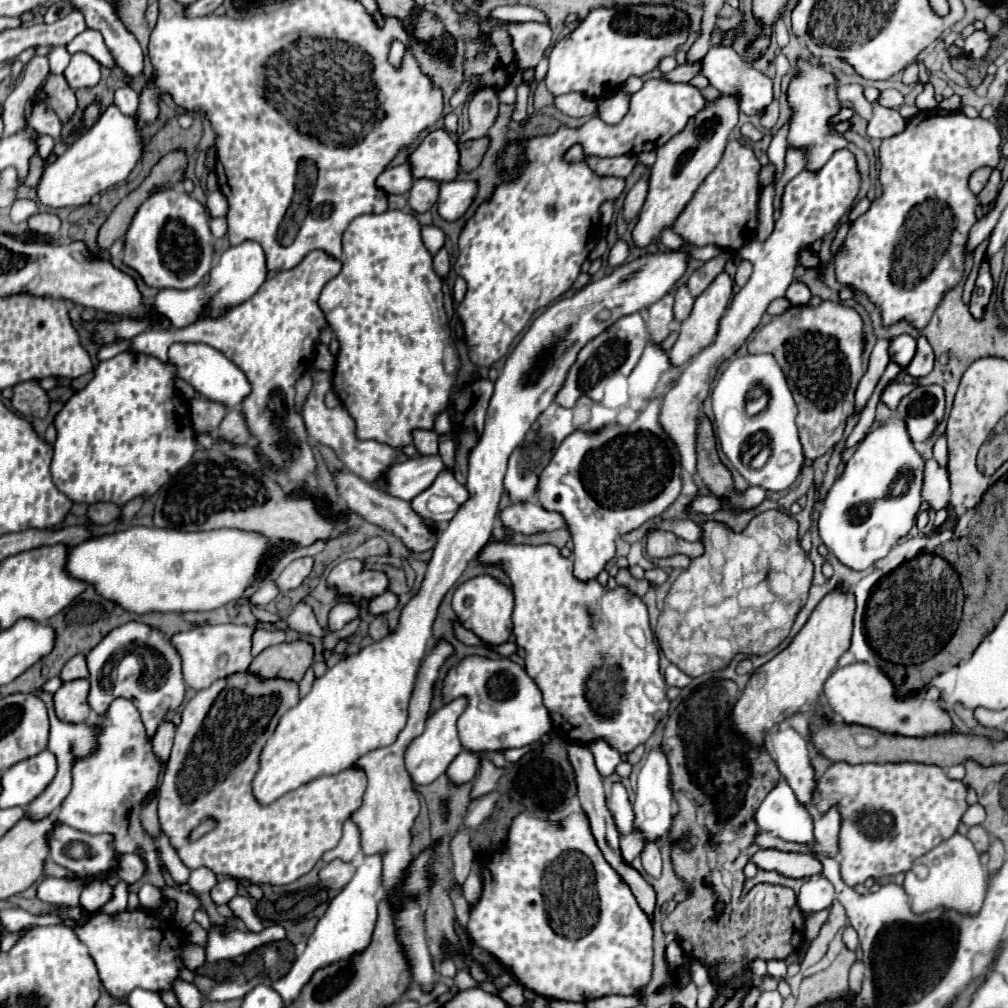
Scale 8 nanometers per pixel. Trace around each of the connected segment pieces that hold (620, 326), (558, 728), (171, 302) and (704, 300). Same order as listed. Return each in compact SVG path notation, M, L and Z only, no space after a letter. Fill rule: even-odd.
M634 312L630 316L622 316L620 320L616 320L610 328L606 328L600 336L596 336L594 340L590 340L578 354L578 360L574 362L574 366L568 372L566 384L564 388L556 394L556 402L570 408L574 406L574 402L580 396L588 396L596 402L602 400L604 396L604 386L606 386L606 378L614 376L614 374L624 374L628 376L630 370L636 366L636 362L640 360L640 354L644 350L648 342L646 336L646 322L640 316L640 312Z
M504 542L488 544L480 552L480 560L484 564L500 564L504 572L512 580L514 590L514 612L512 612L512 632L516 636L516 644L524 648L524 662L528 676L538 684L544 694L544 706L550 712L554 732L572 744L588 746L594 740L606 740L620 754L630 754L638 744L644 744L656 724L658 714L666 714L668 700L662 696L666 692L666 682L658 668L658 644L654 642L654 634L648 622L648 610L640 596L630 592L626 586L616 586L614 590L602 586L598 580L582 582L572 574L572 560L564 558L554 544L542 546L512 546ZM600 662L616 664L622 670L622 678L626 682L626 696L620 702L620 712L612 718L602 718L590 710L586 702L586 680L592 668ZM650 690L658 690L660 698L656 700Z
M246 240L238 246L230 246L216 266L210 270L208 280L202 284L190 288L190 290L160 290L156 296L152 310L160 316L166 316L174 328L184 328L192 322L196 322L202 314L208 316L220 316L226 308L238 306L246 302L266 280L268 268L266 268L266 254L262 252L262 246L254 240Z
M720 272L720 274L712 280L712 284L696 298L692 314L682 322L680 336L678 336L676 344L674 344L672 350L670 350L670 360L672 360L674 366L682 366L682 364L688 362L696 352L700 352L702 348L706 348L706 346L714 340L714 336L716 336L716 332L718 332L718 322L720 322L720 318L724 316L730 298L732 298L732 278L730 278L726 272Z

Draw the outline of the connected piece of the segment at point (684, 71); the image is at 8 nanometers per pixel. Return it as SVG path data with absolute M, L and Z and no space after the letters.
M700 62L694 66L676 66L672 72L662 74L662 78L670 82L688 82L694 74L698 74L698 70L700 70Z

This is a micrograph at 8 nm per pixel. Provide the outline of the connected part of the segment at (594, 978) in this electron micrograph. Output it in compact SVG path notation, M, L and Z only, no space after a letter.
M572 812L558 820L518 814L512 818L512 822L508 826L508 838L506 838L504 846L488 856L482 854L480 864L482 864L482 894L480 894L478 902L474 906L470 906L466 934L476 946L480 946L490 956L494 956L516 978L518 984L522 984L524 988L528 988L534 994L544 996L548 1000L570 1000L570 1002L588 1002L588 1000L602 998L608 994L630 996L648 986L648 982L652 978L652 922L646 916L646 912L638 906L638 900L632 894L630 886L604 860L600 848L596 846L592 832L590 832L590 822L584 812Z

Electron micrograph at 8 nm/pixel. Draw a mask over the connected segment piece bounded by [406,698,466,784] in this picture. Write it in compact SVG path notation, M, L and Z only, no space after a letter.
M456 698L448 704L444 704L438 712L434 712L428 722L424 732L412 740L412 744L406 750L406 770L410 772L414 784L432 784L438 776L442 776L448 768L448 764L462 752L462 744L458 740L458 730L456 730L456 720L466 708L464 698Z

